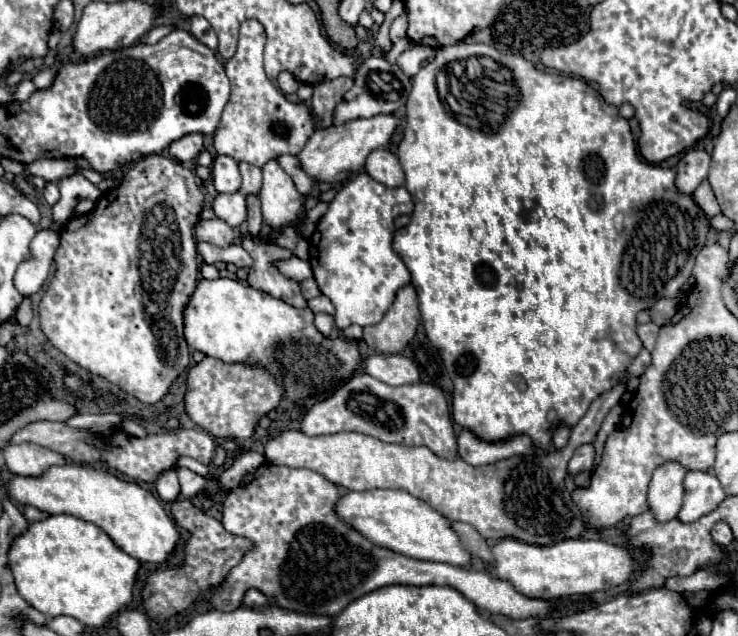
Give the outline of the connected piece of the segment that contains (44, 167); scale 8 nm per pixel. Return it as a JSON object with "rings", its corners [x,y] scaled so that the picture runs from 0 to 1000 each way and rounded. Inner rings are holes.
{"rings":[[[58,248],[50,255],[42,255],[39,261],[34,261],[34,274],[42,277],[56,277],[64,286],[80,286],[85,277],[96,277],[102,274],[102,255],[99,252],[88,252],[88,248]]]}

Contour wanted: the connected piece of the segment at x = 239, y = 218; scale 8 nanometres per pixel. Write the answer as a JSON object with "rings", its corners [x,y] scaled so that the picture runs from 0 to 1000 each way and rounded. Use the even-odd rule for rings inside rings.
{"rings":[[[327,302],[318,305],[294,305],[289,321],[291,340],[308,349],[316,358],[324,358],[335,346],[335,324],[332,308]]]}

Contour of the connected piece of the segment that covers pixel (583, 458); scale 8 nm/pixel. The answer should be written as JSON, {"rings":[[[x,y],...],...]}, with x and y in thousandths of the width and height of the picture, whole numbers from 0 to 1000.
{"rings":[[[790,698],[779,708],[776,720],[771,723],[771,733],[768,733],[768,742],[771,745],[785,745],[785,742],[798,742],[801,733],[804,733],[804,720],[806,720],[806,704],[804,698]]]}

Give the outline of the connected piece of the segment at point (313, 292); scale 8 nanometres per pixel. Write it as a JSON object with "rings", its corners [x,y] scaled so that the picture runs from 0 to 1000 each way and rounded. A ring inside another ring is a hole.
{"rings":[[[420,437],[408,443],[407,453],[411,465],[416,472],[420,472],[435,464],[435,458],[432,456],[425,437]]]}

